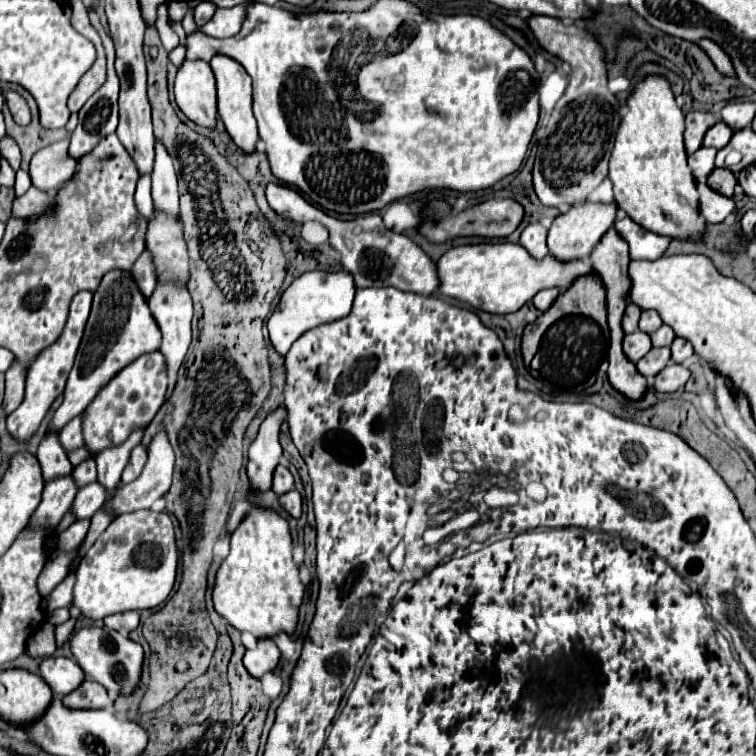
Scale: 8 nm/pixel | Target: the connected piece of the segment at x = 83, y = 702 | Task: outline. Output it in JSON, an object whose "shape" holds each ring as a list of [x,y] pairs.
{"shape":[[[85,677],[85,681],[77,689],[73,689],[69,695],[63,697],[63,703],[67,703],[67,707],[103,709],[111,705],[111,699],[107,695],[107,689],[103,689],[99,683]]]}

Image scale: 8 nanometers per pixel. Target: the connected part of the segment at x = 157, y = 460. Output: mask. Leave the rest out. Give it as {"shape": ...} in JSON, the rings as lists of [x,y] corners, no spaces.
{"shape":[[[165,429],[157,431],[157,435],[149,443],[149,459],[147,459],[147,465],[145,465],[143,473],[135,481],[131,481],[129,485],[121,485],[117,495],[111,501],[107,501],[107,507],[111,511],[115,511],[117,515],[127,513],[127,511],[149,509],[153,505],[153,501],[161,499],[169,491],[171,477],[173,477],[173,467],[175,467],[175,451],[173,451],[173,447],[169,443],[169,435],[167,435]]]}

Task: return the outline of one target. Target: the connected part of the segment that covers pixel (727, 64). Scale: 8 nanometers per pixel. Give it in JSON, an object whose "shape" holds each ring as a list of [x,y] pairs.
{"shape":[[[699,39],[699,41],[695,41],[695,43],[709,55],[709,59],[713,61],[713,65],[717,67],[717,71],[719,71],[721,75],[725,75],[725,77],[735,77],[733,61],[731,61],[731,57],[727,55],[727,51],[725,51],[721,45],[717,45],[717,43],[711,41],[711,39]]]}

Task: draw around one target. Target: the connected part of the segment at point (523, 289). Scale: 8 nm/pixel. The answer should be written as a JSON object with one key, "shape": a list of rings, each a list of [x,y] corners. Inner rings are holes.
{"shape":[[[479,243],[479,245],[459,245],[449,249],[437,263],[439,269],[439,293],[451,299],[459,299],[475,309],[487,313],[515,313],[525,303],[529,303],[541,289],[559,287],[565,291],[575,279],[593,273],[583,259],[559,261],[553,255],[541,261],[531,257],[519,243]]]}

